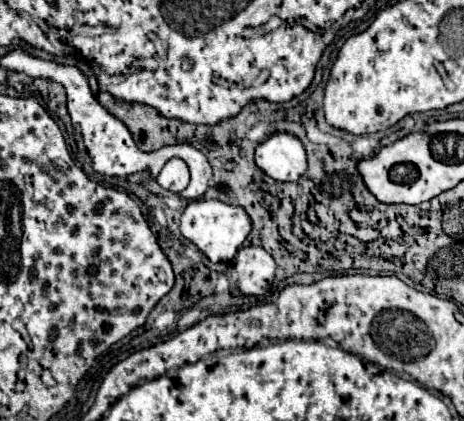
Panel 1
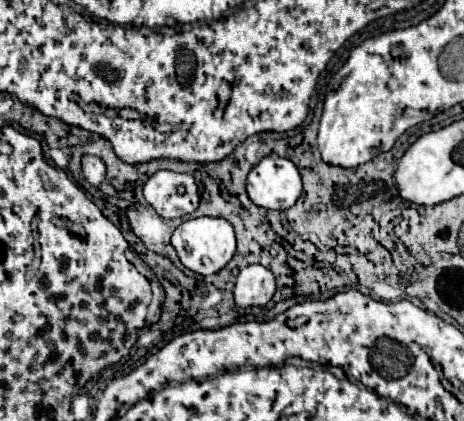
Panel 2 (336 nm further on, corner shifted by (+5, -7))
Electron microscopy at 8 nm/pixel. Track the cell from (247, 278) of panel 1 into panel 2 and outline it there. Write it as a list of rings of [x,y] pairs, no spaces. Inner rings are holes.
[[[261,264],[245,266],[235,280],[235,304],[241,308],[265,306],[275,294],[275,278]]]

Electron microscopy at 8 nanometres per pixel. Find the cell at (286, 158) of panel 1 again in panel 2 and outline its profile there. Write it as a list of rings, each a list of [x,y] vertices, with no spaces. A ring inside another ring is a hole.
[[[267,156],[247,176],[249,198],[269,210],[287,210],[301,196],[301,176],[289,158]]]

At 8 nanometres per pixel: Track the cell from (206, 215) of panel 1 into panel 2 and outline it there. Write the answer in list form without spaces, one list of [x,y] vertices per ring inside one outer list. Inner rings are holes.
[[[191,218],[181,222],[173,236],[171,236],[171,244],[179,254],[179,260],[183,262],[185,268],[193,270],[195,274],[215,274],[221,268],[225,268],[229,264],[229,260],[235,254],[235,232],[233,226],[225,220],[225,218]]]

